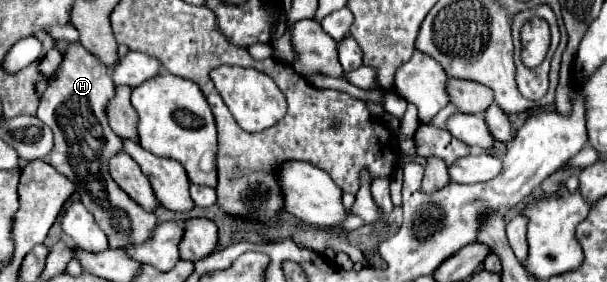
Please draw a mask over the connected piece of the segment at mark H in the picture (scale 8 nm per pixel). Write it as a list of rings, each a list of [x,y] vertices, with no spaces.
[[[80,42],[68,46],[64,60],[52,76],[38,108],[38,118],[54,130],[54,148],[44,158],[50,166],[74,180],[86,210],[92,212],[98,226],[106,232],[110,248],[124,248],[146,242],[158,226],[156,214],[136,204],[110,176],[108,160],[124,150],[122,140],[108,126],[106,106],[114,98],[110,70],[82,48]]]

